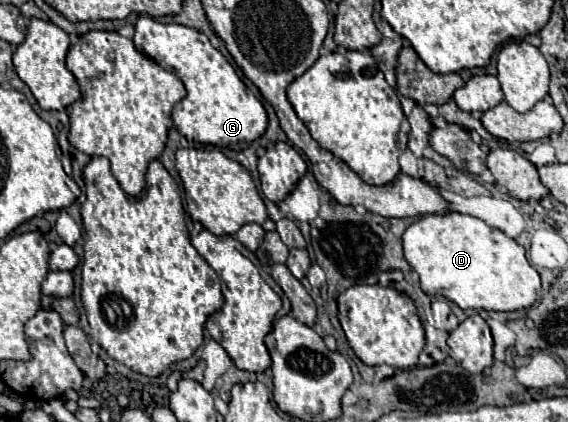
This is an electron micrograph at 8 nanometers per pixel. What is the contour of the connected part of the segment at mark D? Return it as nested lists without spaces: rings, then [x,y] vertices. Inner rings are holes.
[[[426,214],[406,228],[402,248],[428,296],[444,296],[462,310],[522,310],[536,302],[540,274],[526,260],[524,246],[484,220],[460,214]]]

